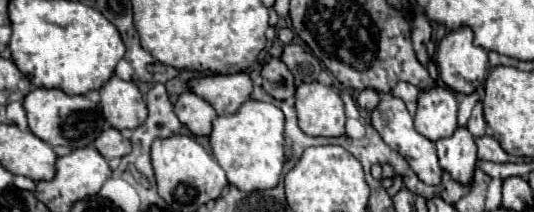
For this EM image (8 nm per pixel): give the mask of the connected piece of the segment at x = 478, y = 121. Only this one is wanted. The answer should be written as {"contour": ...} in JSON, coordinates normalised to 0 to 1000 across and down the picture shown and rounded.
{"contour":[[[903,472],[888,500],[884,519],[884,547],[876,566],[876,613],[884,642],[906,642],[910,632],[910,566],[906,566],[906,538],[903,538]]]}

